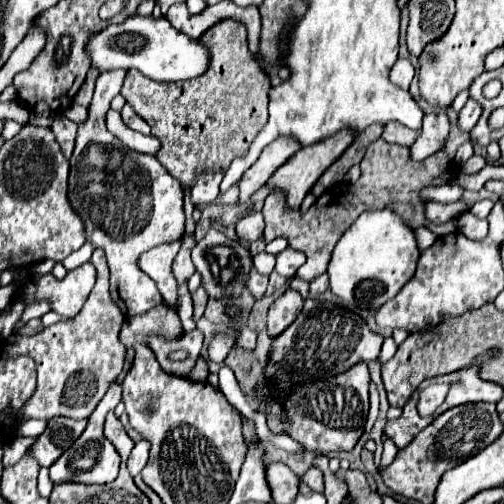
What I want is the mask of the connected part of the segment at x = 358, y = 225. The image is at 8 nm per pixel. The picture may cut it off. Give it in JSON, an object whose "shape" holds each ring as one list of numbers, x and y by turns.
{"shape":[[390,210,362,212,358,220,338,240,330,264,328,278,334,296,356,304,360,308,378,310,382,304,392,300,402,286,414,276,416,260,420,252,412,228,408,228,400,216]]}

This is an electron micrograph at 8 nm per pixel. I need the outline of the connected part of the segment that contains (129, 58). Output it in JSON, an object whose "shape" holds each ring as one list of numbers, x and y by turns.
{"shape":[[138,14,130,16,124,24,110,24,108,28,90,36,90,40,86,42,86,52,90,56,90,66,98,72,134,68,158,82,178,82,200,76,202,72,206,72,210,58,208,50,202,44,174,30,166,18,156,20,152,16,142,18]]}

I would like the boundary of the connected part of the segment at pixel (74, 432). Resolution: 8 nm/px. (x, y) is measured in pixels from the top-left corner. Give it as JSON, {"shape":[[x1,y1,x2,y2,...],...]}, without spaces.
{"shape":[[66,416,48,418,46,430,28,448,30,456,34,456,40,466,48,468,84,432,86,424,88,424,88,418,86,420,68,420]]}

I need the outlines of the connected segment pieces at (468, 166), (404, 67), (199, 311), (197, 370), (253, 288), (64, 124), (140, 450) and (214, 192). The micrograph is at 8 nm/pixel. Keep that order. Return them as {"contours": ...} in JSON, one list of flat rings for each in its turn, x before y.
{"contours":[[[473,155,462,167,461,171,465,174,479,172,487,164,486,160,478,155]],[[400,58,400,60,394,64,392,72,390,72,390,82,392,82,394,86,398,86,398,88,406,88,406,90,408,90,410,82,412,82,412,76,414,76,414,66,412,66,408,60]],[[202,286,192,294,192,300,194,300,194,316,192,318,194,318,194,322,198,322,202,318,202,314,204,314,206,302,208,302,208,296,206,296,206,292,204,292]],[[202,358,202,360,198,360,198,364,194,364,194,372,190,372,188,380,194,380,194,382,198,382,198,380,206,380,208,374,210,374,210,370,208,370,208,362]],[[254,267,250,271,250,276,248,278,247,287,251,294,256,298,260,299,266,292,268,285,268,277,260,275]],[[57,114,50,128,56,134,56,140,62,148,62,154,66,158,70,158,72,150,74,150,74,138,76,138,78,125,64,114]],[[140,440,140,442,134,446,134,450,130,452,126,466,128,466,128,472,130,472,132,476,136,476,136,474,144,468,144,464,146,464,146,460,148,460,148,450,150,450,150,444,148,444,146,440]],[[218,172,218,174,206,174,206,176,198,176,192,192,190,192,190,198,194,202,194,206,200,206,200,204,210,204,216,200,218,196,218,186,220,186,220,180,222,180,224,172]]]}

